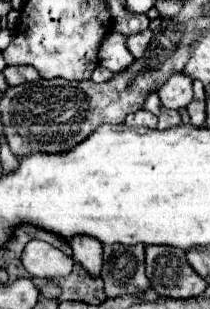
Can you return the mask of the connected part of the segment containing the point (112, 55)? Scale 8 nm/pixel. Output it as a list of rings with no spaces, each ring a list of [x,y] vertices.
[[[110,31],[106,35],[98,55],[100,55],[100,65],[104,65],[110,71],[122,71],[134,61],[132,53],[126,49],[126,37],[116,31]]]

